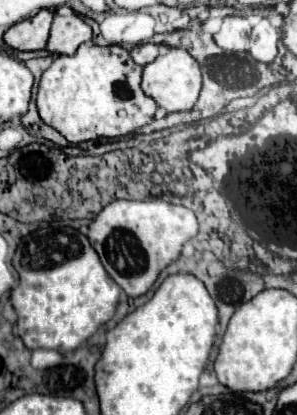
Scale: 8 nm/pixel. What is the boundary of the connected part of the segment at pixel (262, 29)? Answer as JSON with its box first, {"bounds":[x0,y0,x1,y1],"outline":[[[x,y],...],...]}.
{"bounds":[249,18,279,62],"outline":[[[261,18],[251,32],[251,50],[249,54],[259,62],[273,62],[277,56],[277,44],[279,45],[279,32],[277,28],[267,20]]]}

